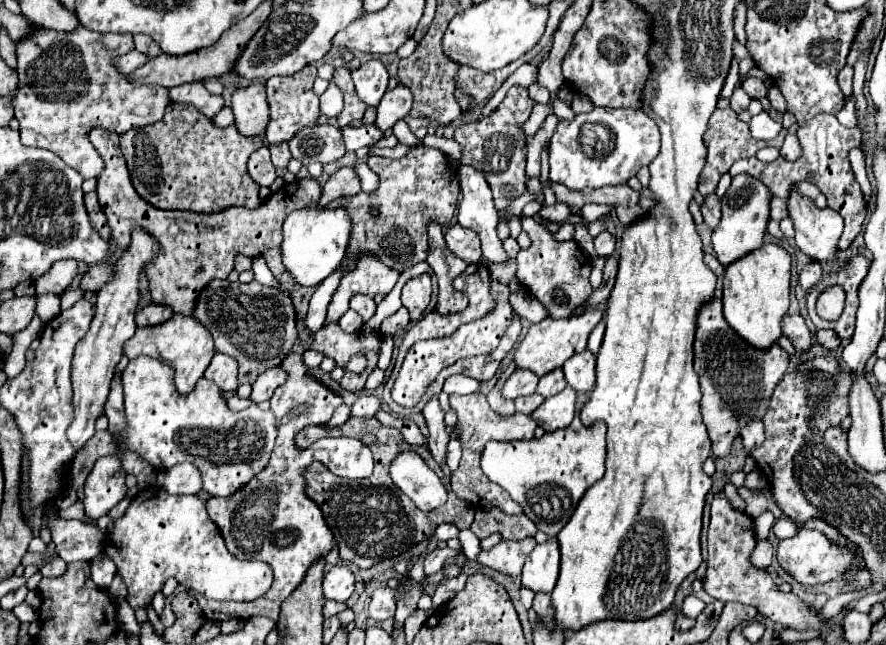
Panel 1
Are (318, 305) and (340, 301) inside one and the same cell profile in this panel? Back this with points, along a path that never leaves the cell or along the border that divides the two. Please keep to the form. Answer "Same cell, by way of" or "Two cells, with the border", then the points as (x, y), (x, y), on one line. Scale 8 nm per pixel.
Two cells, with the border (326, 323), (327, 310), (331, 303), (332, 295), (339, 287), (341, 278), (345, 275), (346, 270)

